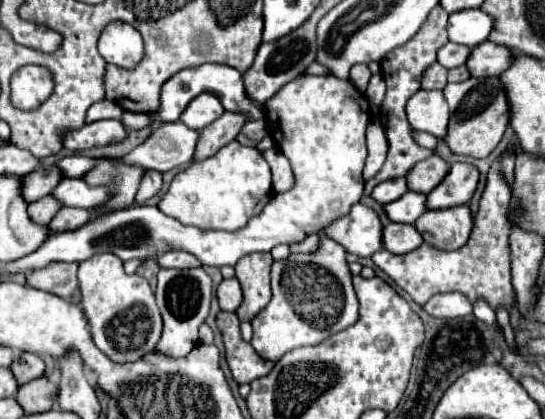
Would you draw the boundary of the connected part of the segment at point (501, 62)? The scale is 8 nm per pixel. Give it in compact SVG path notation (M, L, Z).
M491 40L475 46L471 52L471 60L467 60L467 68L471 68L471 76L495 76L503 74L515 60L515 52L507 46L499 46Z

